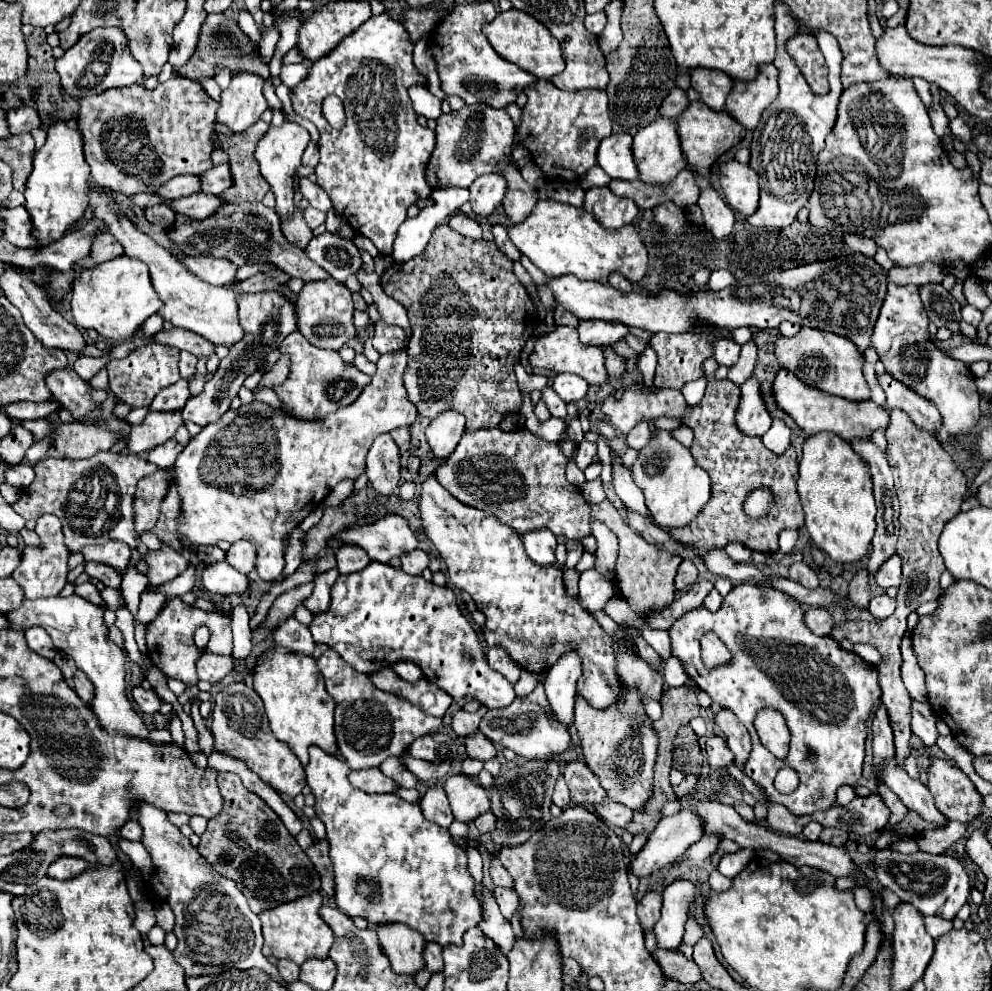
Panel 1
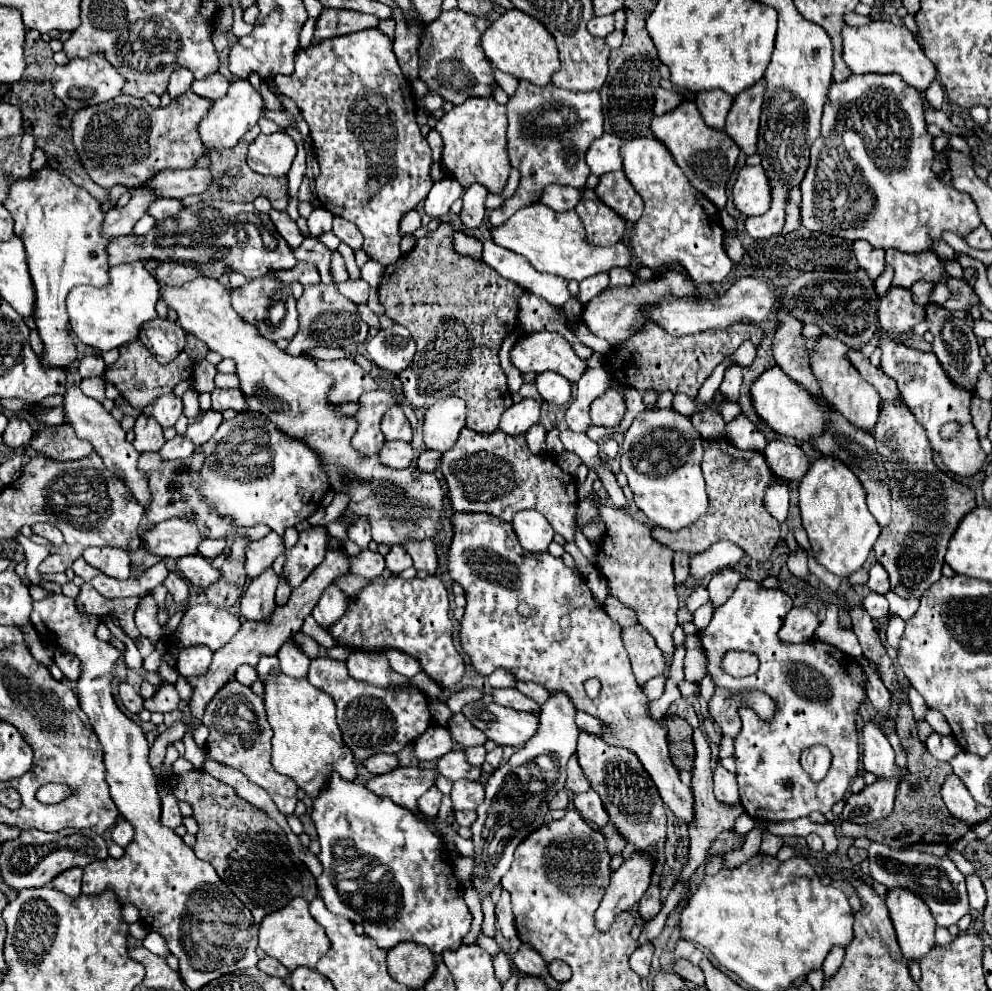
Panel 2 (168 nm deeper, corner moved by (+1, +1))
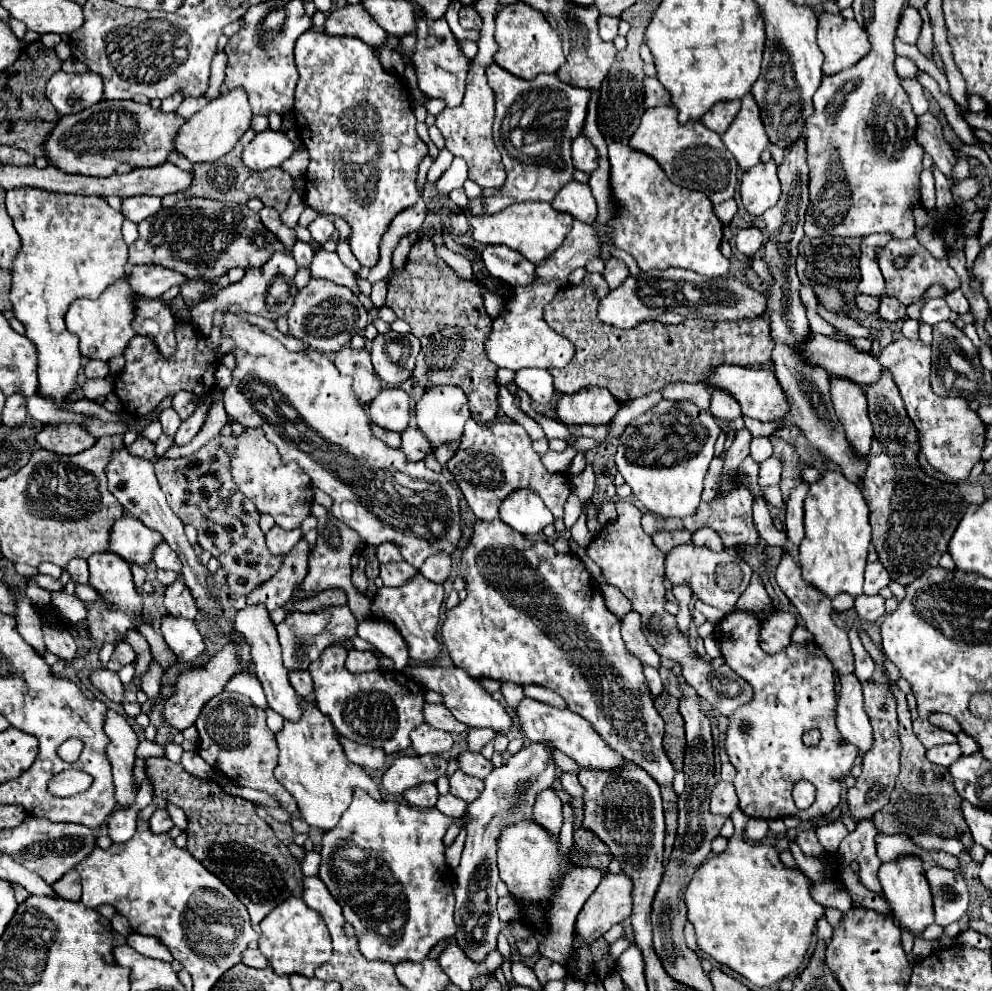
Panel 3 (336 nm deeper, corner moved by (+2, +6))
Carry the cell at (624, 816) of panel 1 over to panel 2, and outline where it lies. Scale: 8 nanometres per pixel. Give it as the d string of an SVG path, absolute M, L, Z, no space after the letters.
M593 790L581 792L581 794L573 794L573 806L579 810L579 814L581 814L585 820L595 822L597 826L609 822L609 818L605 816L603 804L601 804L597 792L593 792Z

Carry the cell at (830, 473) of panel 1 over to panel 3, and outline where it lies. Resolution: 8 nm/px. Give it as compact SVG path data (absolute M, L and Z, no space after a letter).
M824 471L816 483L808 487L804 499L804 527L806 537L800 543L802 575L808 583L834 597L840 591L852 597L862 595L864 565L868 545L872 539L872 527L868 523L870 509L856 483L846 481L840 471Z

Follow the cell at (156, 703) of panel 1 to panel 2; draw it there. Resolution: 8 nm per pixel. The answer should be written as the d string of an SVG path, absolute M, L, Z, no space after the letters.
M127 682L119 684L119 698L121 698L123 706L133 714L139 714L143 710L143 698L131 684L127 684Z

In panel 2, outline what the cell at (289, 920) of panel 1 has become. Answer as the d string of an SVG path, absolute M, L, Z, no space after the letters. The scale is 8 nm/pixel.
M301 898L291 900L285 908L265 916L265 920L259 924L257 938L259 938L259 948L267 956L279 960L289 972L293 972L299 966L315 968L319 958L331 948L331 942L329 942L325 930L309 914L309 902L301 900Z

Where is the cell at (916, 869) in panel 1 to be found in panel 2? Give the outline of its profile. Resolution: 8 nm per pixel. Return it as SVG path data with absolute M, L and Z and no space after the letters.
M871 842L869 868L871 868L871 878L875 882L885 884L887 888L903 886L903 888L917 892L931 908L931 914L933 914L937 926L949 928L951 924L957 924L959 918L969 914L969 898L967 898L965 878L947 856L935 858L935 856L921 854L915 850L895 850L895 848L887 848L885 844Z

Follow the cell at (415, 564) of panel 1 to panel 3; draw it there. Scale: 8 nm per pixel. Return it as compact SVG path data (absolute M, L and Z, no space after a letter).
M394 543L378 545L378 561L380 563L398 563L398 561L402 561L400 549L396 549Z

